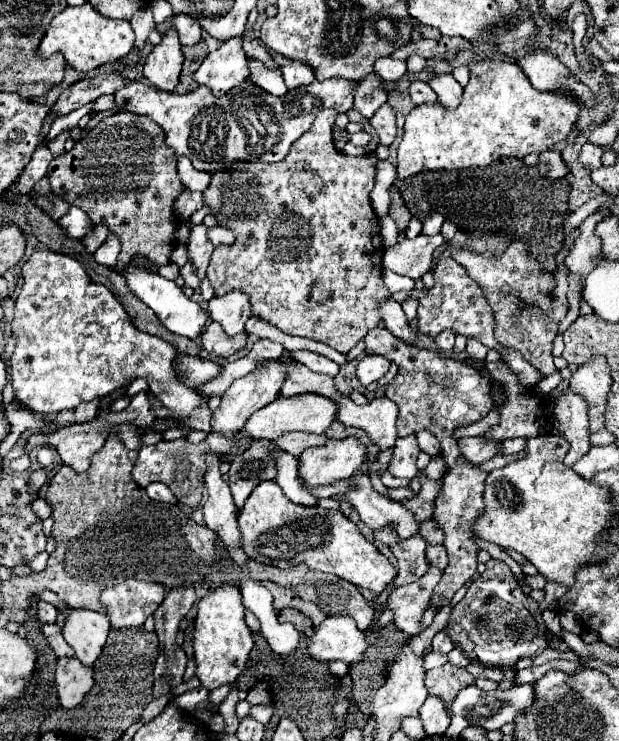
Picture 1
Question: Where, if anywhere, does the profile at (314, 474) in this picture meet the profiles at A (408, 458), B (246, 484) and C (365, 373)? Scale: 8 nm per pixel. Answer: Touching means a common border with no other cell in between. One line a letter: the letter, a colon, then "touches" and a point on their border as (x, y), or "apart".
A: apart
B: apart
C: apart

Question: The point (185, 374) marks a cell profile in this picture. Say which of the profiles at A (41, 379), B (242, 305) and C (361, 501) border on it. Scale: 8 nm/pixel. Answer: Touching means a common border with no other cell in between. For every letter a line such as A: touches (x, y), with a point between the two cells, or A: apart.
A: touches (179, 380)
B: apart
C: apart

